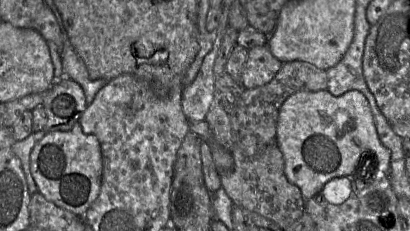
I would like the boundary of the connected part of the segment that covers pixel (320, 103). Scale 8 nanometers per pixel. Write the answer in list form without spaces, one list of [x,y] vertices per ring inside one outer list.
[[[327,89],[316,92],[298,91],[292,94],[280,108],[276,143],[283,154],[286,176],[300,188],[305,201],[317,195],[331,179],[350,175],[355,177],[361,171],[362,175],[362,163],[366,164],[367,157],[375,157],[372,168],[380,172],[387,173],[391,162],[390,151],[379,140],[368,100],[356,90],[341,96],[334,96]]]

